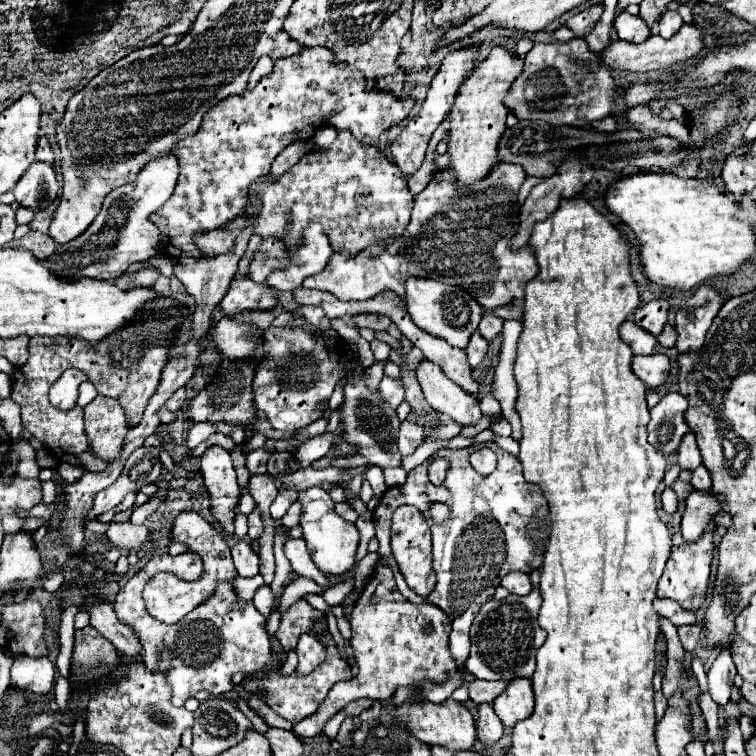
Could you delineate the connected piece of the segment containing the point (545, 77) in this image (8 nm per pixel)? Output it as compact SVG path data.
M572 38L570 42L534 42L534 48L526 54L524 72L514 82L504 104L520 120L544 120L556 126L586 128L590 122L612 114L616 93L612 70L602 64L600 54L590 50L586 40Z

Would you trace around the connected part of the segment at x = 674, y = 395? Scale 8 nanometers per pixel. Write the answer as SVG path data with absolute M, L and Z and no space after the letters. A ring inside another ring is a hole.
M668 392L650 410L648 442L664 456L676 454L684 434L688 432L688 424L684 422L686 408L688 400L684 396L680 396L678 392Z

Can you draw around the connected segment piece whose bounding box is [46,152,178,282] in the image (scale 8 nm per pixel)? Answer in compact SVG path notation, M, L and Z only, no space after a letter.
M172 152L156 156L148 162L134 182L128 182L112 190L102 204L96 220L72 242L60 246L48 260L46 266L62 278L98 278L98 280L116 280L130 264L144 262L158 254L160 248L160 230L150 222L150 214L156 212L170 196L178 180L178 160Z

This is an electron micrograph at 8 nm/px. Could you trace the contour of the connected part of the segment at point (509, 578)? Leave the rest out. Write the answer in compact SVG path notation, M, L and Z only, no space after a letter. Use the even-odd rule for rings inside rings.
M510 572L510 574L506 574L506 576L502 578L500 586L504 586L508 592L520 594L520 596L524 596L524 594L528 594L528 592L532 590L530 578L528 578L528 574L524 574L524 572Z

